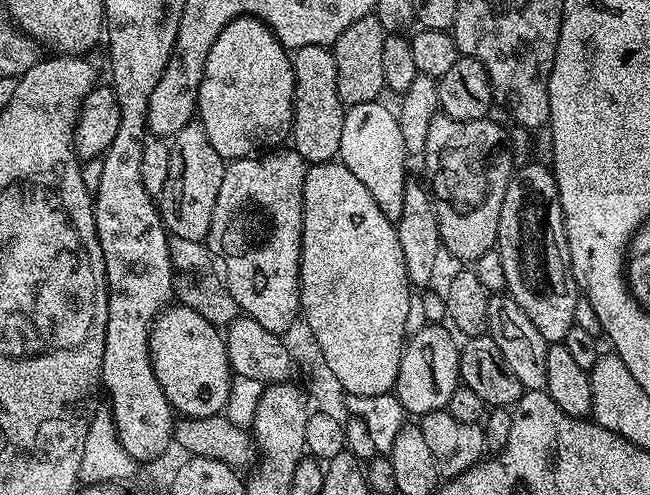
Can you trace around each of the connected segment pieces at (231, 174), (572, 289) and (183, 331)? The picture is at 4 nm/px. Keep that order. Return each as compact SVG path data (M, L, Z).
M291 146L231 161L222 174L222 186L218 189L218 202L214 202L214 218L206 241L208 251L222 265L223 278L237 309L258 322L258 326L266 326L266 330L277 334L284 333L300 312L300 239L307 173L305 160Z
M528 162L513 171L512 180L508 183L508 189L506 190L506 198L502 202L502 214L498 218L496 248L498 249L498 253L500 252L500 268L504 271L504 284L508 287L505 288L507 295L511 296L514 302L518 302L518 306L522 306L526 318L530 318L530 322L534 322L534 327L537 328L538 334L542 334L544 340L548 341L549 344L559 344L563 342L566 338L566 334L576 323L576 319L574 318L574 306L578 299L578 289L576 281L572 279L572 265L568 262L568 239L566 238L566 230L564 229L564 215L562 214L562 202L558 194L558 186L556 185L556 175L553 174L549 165Z
M176 302L152 323L148 345L158 386L181 417L210 418L227 409L234 373L228 361L228 345L217 325Z

